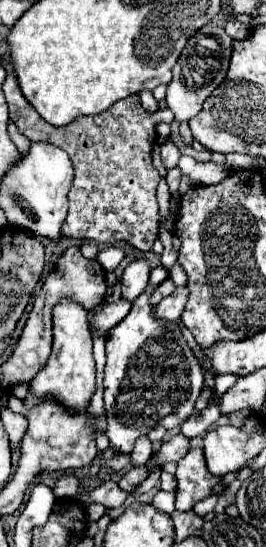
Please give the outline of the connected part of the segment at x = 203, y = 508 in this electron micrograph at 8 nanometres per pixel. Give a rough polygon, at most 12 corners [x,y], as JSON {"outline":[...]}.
{"outline":[[209,496],[195,504],[195,512],[205,516],[213,512],[217,496]]}

